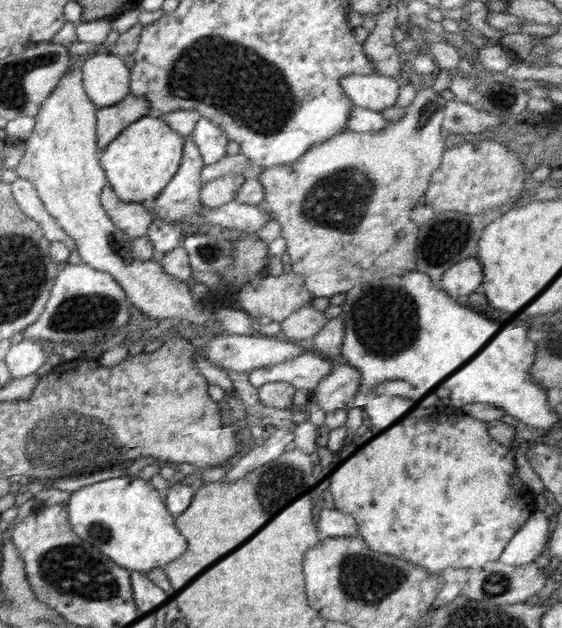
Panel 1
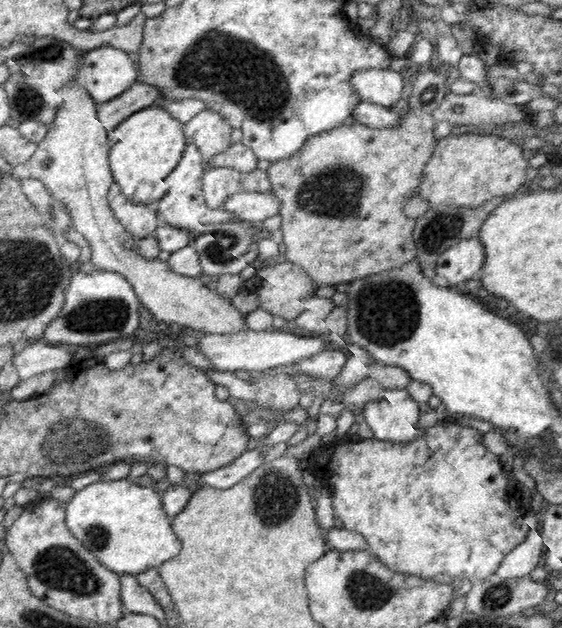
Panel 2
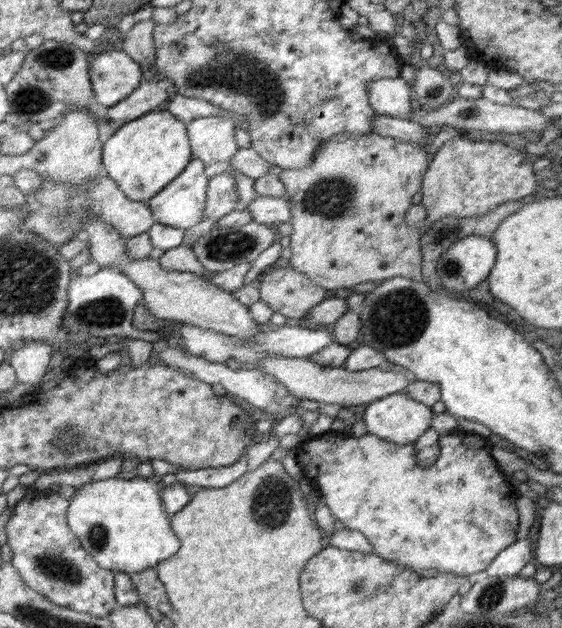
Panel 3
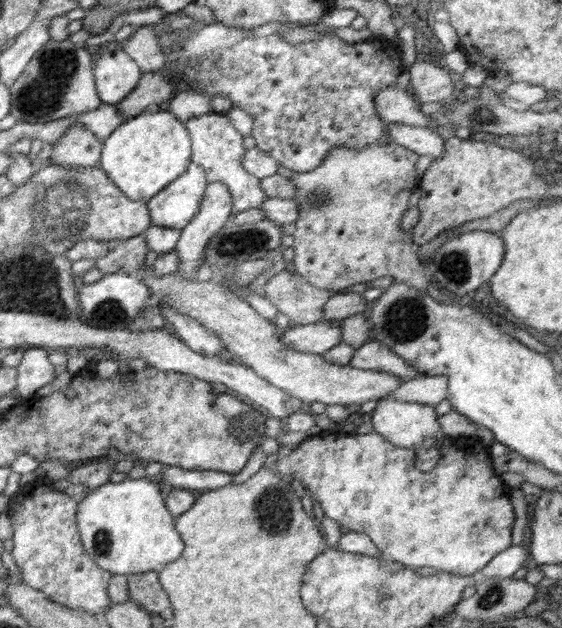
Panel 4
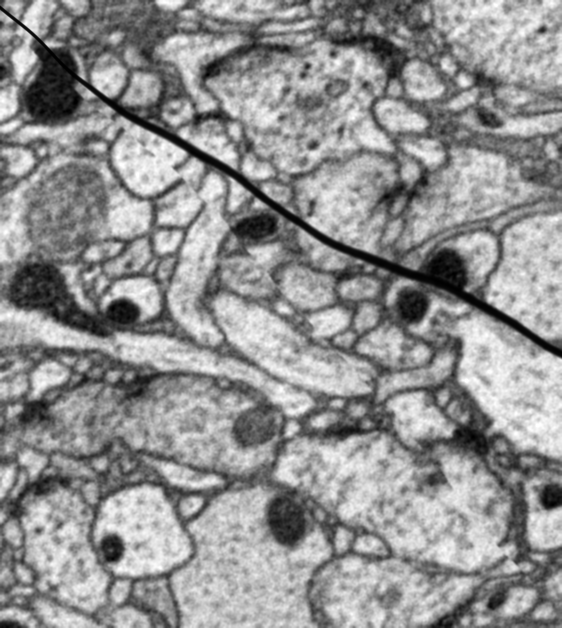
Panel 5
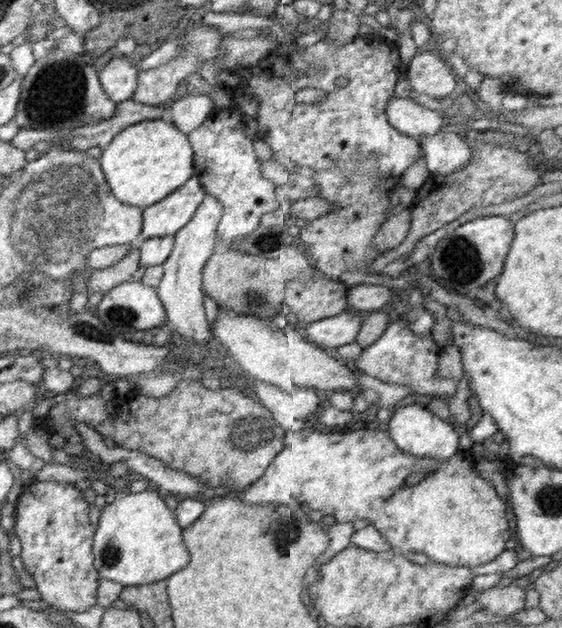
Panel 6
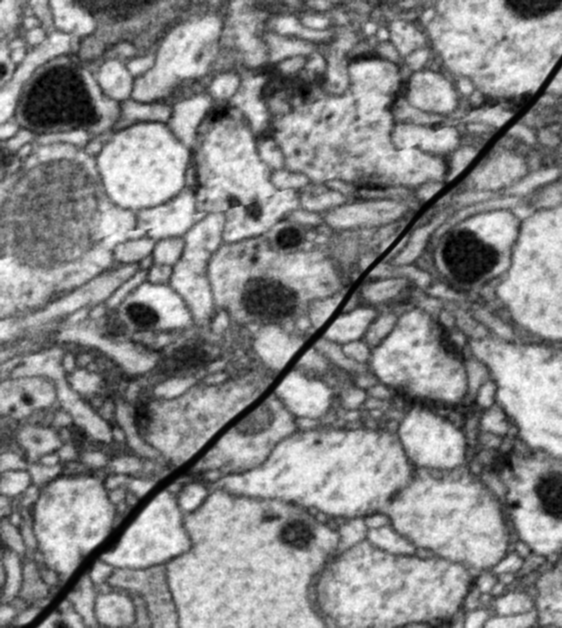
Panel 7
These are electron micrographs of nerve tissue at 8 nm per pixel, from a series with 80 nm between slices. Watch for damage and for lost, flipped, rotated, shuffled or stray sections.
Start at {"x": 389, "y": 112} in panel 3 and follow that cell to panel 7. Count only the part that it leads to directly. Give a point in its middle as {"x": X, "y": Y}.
{"x": 440, "y": 138}

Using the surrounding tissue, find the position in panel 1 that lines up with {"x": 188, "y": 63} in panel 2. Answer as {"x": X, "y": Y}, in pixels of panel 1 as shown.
{"x": 187, "y": 71}

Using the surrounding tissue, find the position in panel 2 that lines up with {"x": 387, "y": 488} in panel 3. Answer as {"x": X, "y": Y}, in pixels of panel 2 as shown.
{"x": 391, "y": 492}

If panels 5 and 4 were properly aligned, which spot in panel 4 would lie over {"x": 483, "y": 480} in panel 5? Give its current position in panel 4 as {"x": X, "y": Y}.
{"x": 484, "y": 491}

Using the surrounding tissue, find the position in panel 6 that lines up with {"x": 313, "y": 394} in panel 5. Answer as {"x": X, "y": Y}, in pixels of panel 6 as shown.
{"x": 302, "y": 392}

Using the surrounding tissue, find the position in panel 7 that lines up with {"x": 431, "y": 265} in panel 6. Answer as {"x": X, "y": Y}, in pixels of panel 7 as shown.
{"x": 433, "y": 263}

